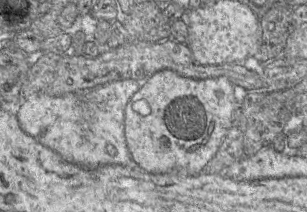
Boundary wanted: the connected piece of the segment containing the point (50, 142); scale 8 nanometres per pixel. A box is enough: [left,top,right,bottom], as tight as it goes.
[17,79,142,168]

